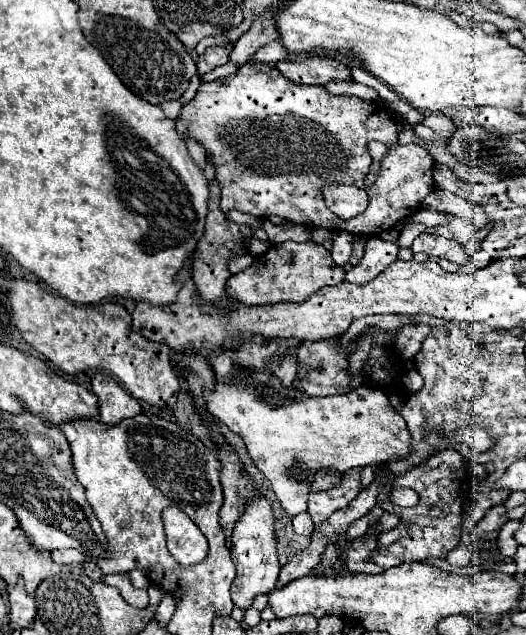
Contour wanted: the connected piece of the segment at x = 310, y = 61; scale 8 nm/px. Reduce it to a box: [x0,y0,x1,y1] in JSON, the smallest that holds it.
[275,57,351,85]

